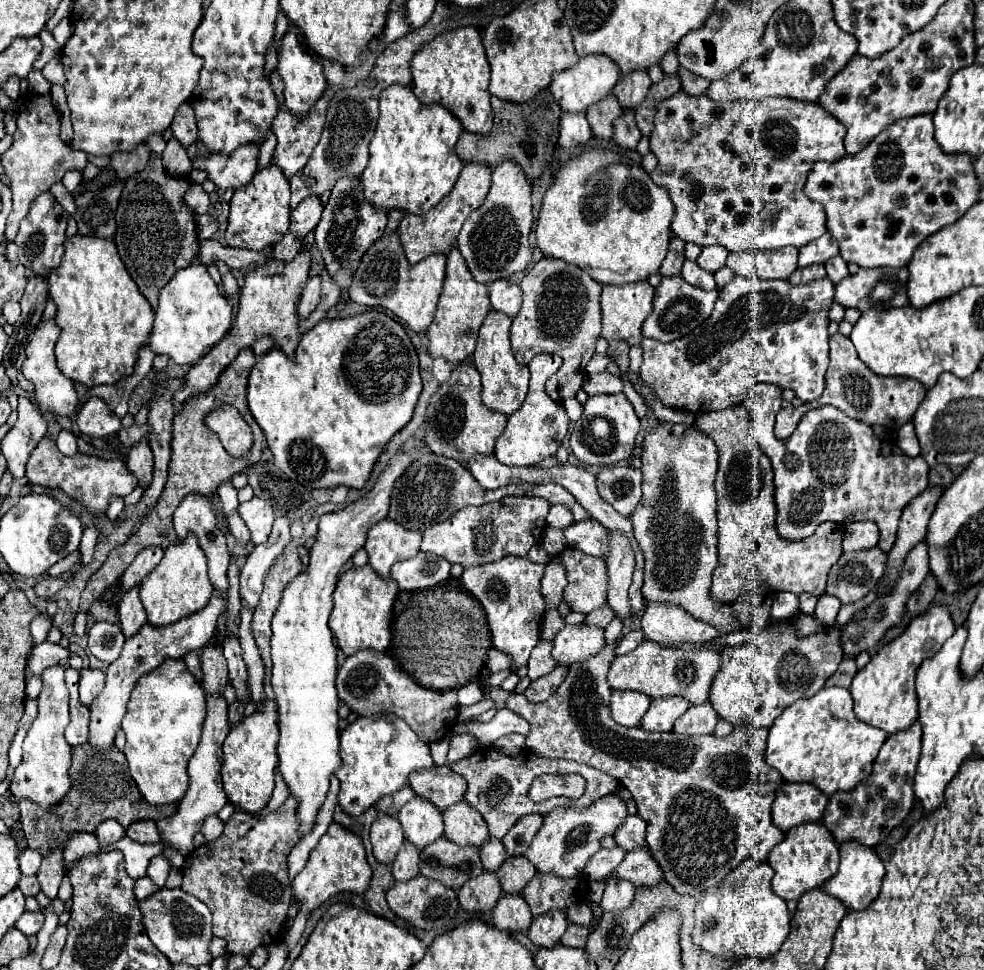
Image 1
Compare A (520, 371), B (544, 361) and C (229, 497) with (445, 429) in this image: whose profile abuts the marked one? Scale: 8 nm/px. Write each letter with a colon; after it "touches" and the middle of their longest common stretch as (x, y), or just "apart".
A: touches (481, 391)
B: touches (499, 435)
C: apart

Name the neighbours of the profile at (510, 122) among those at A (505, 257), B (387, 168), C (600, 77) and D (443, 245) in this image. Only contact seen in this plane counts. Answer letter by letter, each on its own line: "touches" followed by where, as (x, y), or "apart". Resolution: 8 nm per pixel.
A: touches (517, 164)
B: touches (455, 147)
C: touches (554, 98)
D: touches (479, 162)

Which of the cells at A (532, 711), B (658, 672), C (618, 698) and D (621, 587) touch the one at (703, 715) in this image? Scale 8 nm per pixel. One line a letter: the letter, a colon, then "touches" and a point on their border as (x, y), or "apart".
A: touches (691, 735)
B: touches (699, 703)
C: apart
D: apart

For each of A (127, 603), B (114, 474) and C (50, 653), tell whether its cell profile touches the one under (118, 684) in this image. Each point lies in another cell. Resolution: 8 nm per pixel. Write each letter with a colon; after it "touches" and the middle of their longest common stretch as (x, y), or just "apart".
A: touches (136, 632)
B: apart
C: apart

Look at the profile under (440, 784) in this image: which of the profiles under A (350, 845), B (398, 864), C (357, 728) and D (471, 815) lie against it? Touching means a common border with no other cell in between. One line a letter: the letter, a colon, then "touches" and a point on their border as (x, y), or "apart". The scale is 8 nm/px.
A: apart
B: apart
C: touches (418, 770)
D: touches (452, 804)

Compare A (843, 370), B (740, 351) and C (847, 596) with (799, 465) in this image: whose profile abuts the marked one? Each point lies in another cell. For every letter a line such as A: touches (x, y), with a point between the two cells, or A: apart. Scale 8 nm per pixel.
A: touches (813, 410)
B: touches (762, 382)
C: touches (881, 549)

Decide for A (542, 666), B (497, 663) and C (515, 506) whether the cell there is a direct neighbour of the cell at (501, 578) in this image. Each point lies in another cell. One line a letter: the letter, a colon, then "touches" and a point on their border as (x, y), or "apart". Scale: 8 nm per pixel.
A: touches (531, 651)
B: touches (506, 653)
C: touches (498, 560)

